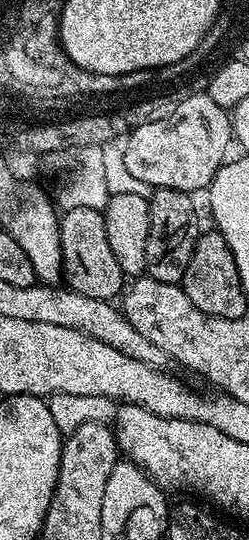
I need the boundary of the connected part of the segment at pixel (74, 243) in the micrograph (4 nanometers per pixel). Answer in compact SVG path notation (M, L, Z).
M75 205L59 218L61 235L62 280L66 288L85 295L89 299L114 302L124 292L125 278L109 247L109 235L105 235L105 219L98 208L91 205Z

